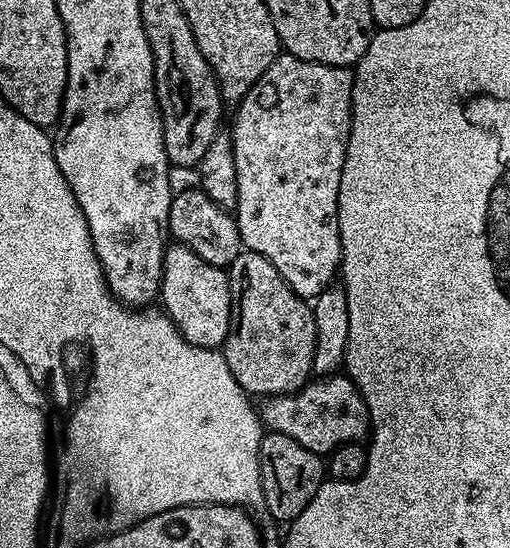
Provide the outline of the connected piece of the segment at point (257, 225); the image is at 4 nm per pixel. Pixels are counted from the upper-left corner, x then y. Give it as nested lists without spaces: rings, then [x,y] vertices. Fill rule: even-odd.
[[[282,52],[277,59],[255,80],[255,84],[243,96],[243,100],[236,103],[237,115],[233,118],[233,130],[231,137],[233,140],[233,155],[235,156],[235,176],[237,177],[237,187],[239,188],[239,200],[235,217],[237,227],[241,233],[241,244],[246,250],[253,250],[259,256],[271,260],[283,276],[283,280],[299,295],[300,298],[312,300],[319,296],[338,277],[341,265],[341,237],[339,236],[339,220],[337,219],[337,201],[339,200],[339,180],[343,176],[343,164],[345,163],[345,153],[349,143],[349,125],[353,119],[353,70],[344,66],[328,66],[319,64],[311,60],[296,58],[295,55]]]

